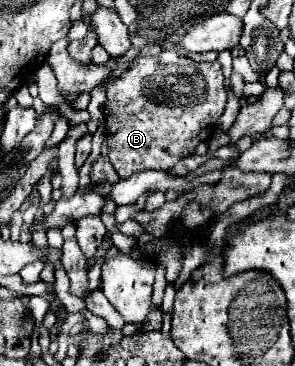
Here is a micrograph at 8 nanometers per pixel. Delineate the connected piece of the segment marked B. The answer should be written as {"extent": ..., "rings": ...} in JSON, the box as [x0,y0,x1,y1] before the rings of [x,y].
{"extent":[105,50,227,178],"rings":[[[171,50],[159,56],[139,58],[131,68],[113,80],[107,88],[105,122],[107,122],[107,144],[109,160],[121,178],[144,170],[165,170],[172,168],[179,160],[195,153],[197,145],[207,140],[217,118],[223,114],[227,104],[227,92],[223,84],[223,72],[219,62],[195,62],[187,56],[179,56]]]}

